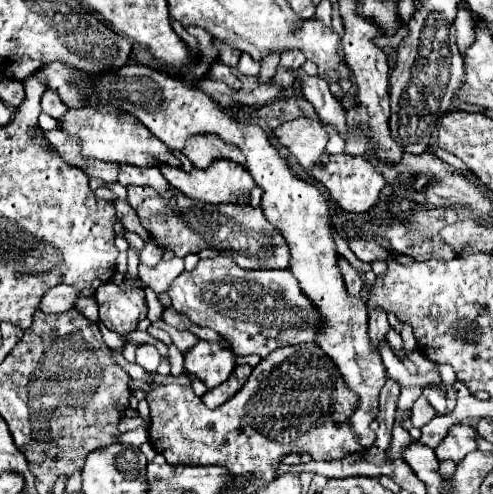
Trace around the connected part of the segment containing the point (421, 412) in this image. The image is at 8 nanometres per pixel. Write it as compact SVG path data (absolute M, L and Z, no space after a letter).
M420 396L420 398L414 402L414 406L412 406L412 424L414 424L414 426L424 426L424 424L428 424L434 416L436 416L436 410L430 406L430 402L428 402L424 396Z

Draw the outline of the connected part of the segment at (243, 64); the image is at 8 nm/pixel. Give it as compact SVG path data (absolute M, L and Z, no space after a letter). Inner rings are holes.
M242 54L242 58L240 58L240 62L238 62L236 68L238 68L242 74L246 74L246 76L256 76L256 74L260 72L260 64L254 62L250 54Z

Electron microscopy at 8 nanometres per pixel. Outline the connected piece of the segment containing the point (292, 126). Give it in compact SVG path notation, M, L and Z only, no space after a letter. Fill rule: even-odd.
M296 118L284 122L272 132L282 146L290 150L290 154L298 160L298 164L306 170L312 168L326 150L328 134L322 122L314 122L310 118Z

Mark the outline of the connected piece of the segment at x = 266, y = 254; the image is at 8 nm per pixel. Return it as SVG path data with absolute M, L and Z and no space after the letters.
M128 186L128 202L138 212L140 222L150 232L152 240L164 250L174 252L174 256L178 258L184 258L188 254L198 254L204 248L216 248L220 254L232 258L240 268L248 268L248 270L288 268L290 252L286 248L286 242L282 240L278 230L268 224L268 220L262 214L262 208L252 208L250 204L204 204L194 198L188 198L176 188L156 192L150 186Z

